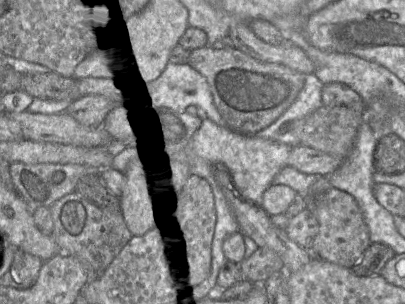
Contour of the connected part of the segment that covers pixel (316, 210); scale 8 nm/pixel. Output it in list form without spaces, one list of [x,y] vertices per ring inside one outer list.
[[[330,187],[314,199],[308,200],[307,208],[312,210],[319,223],[319,231],[312,245],[313,255],[343,267],[353,267],[371,244],[368,227],[353,196]]]

